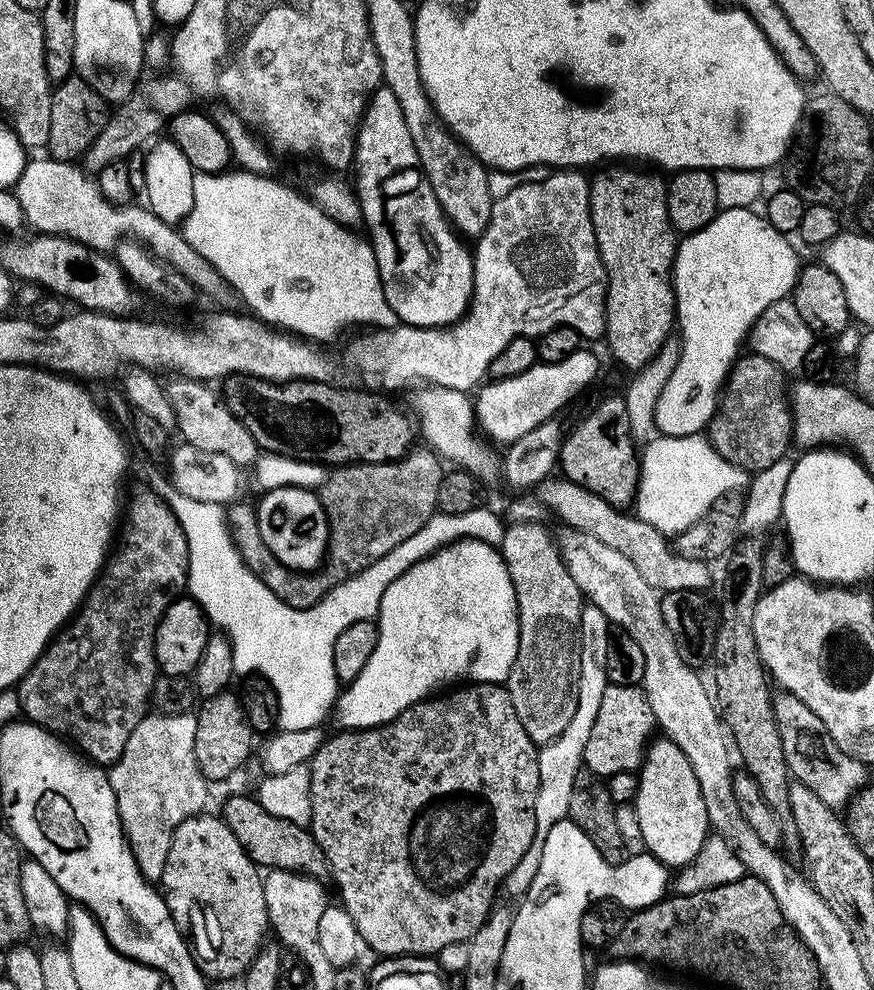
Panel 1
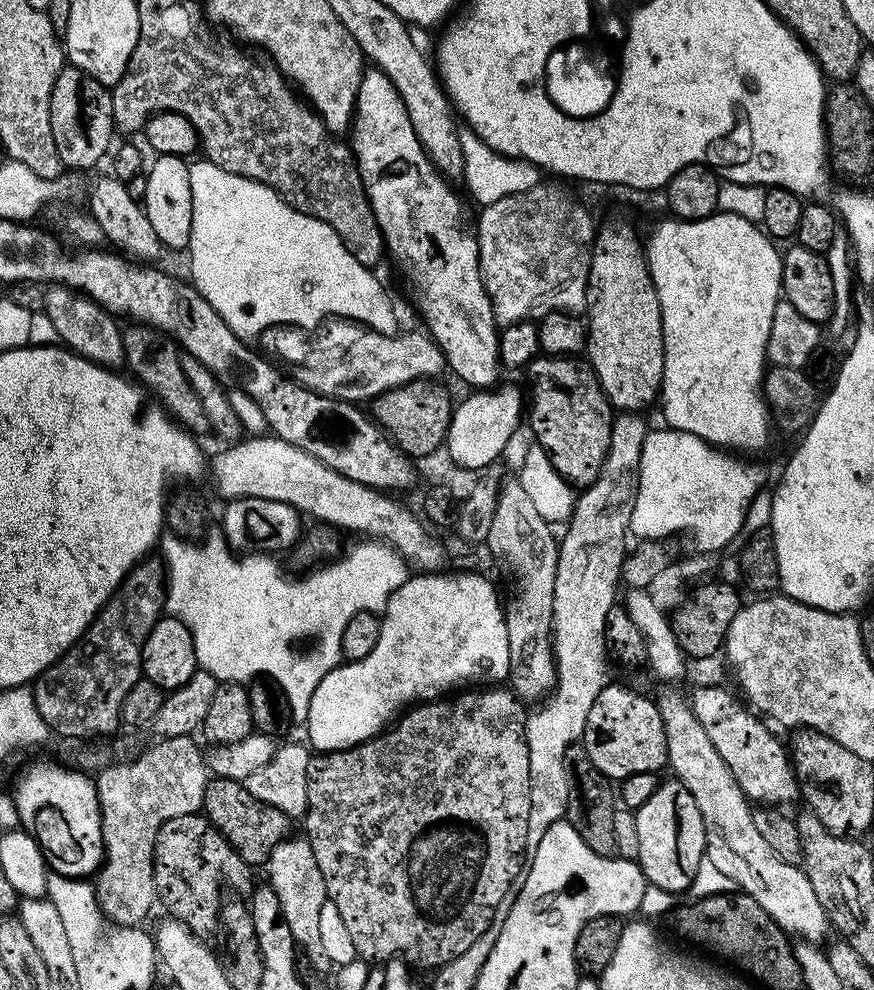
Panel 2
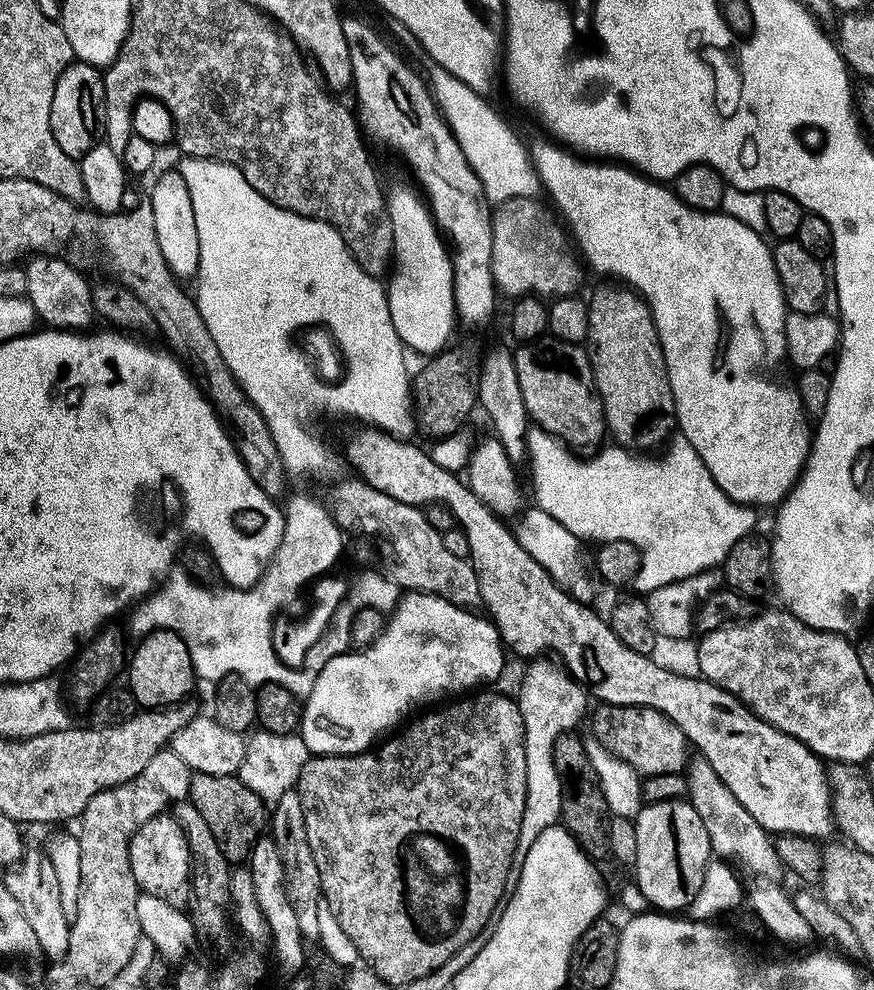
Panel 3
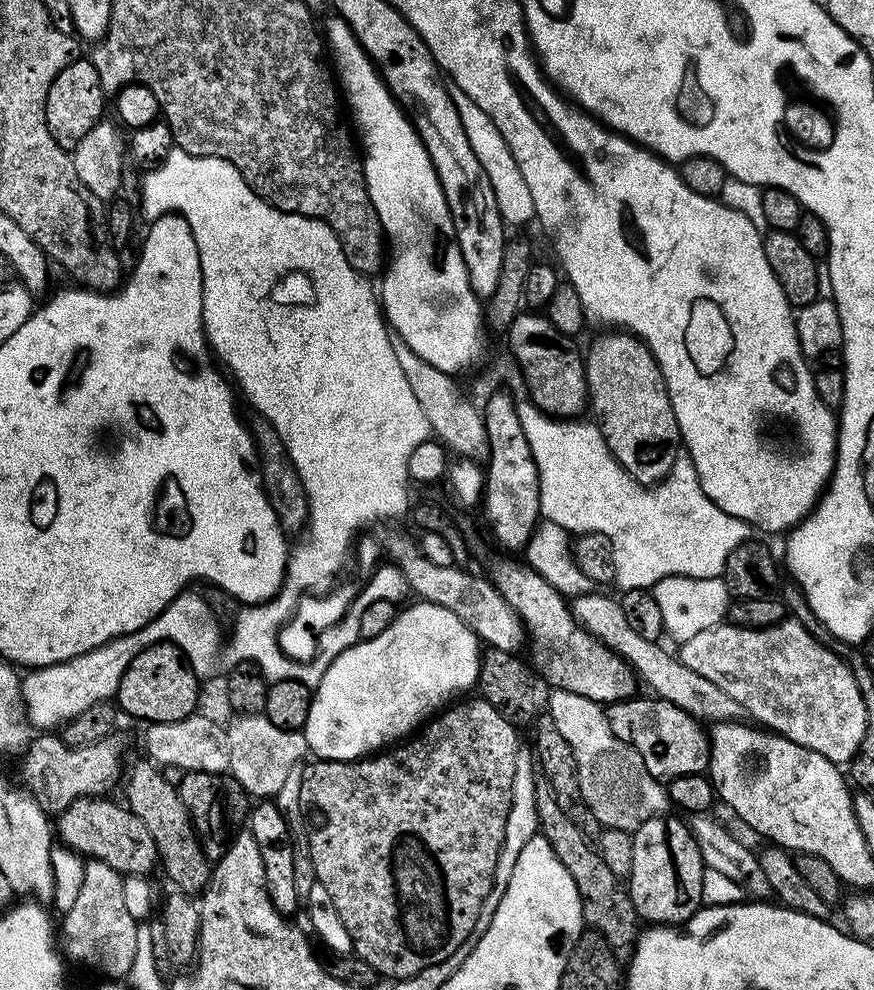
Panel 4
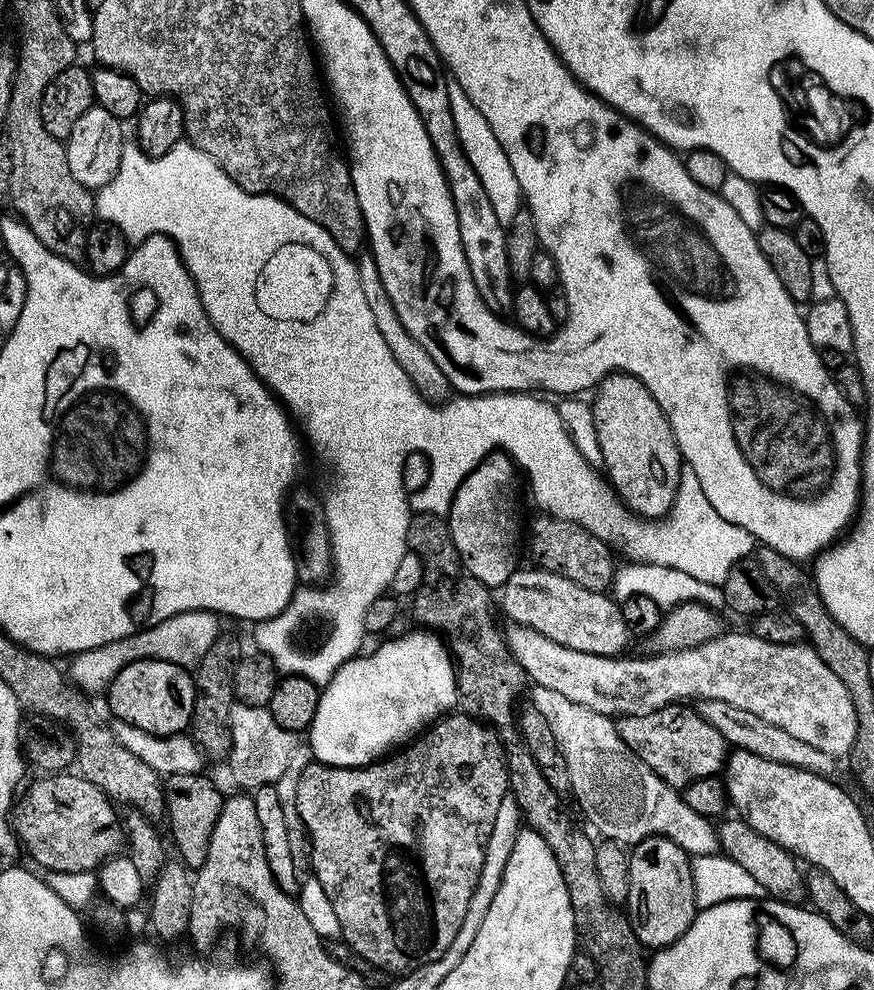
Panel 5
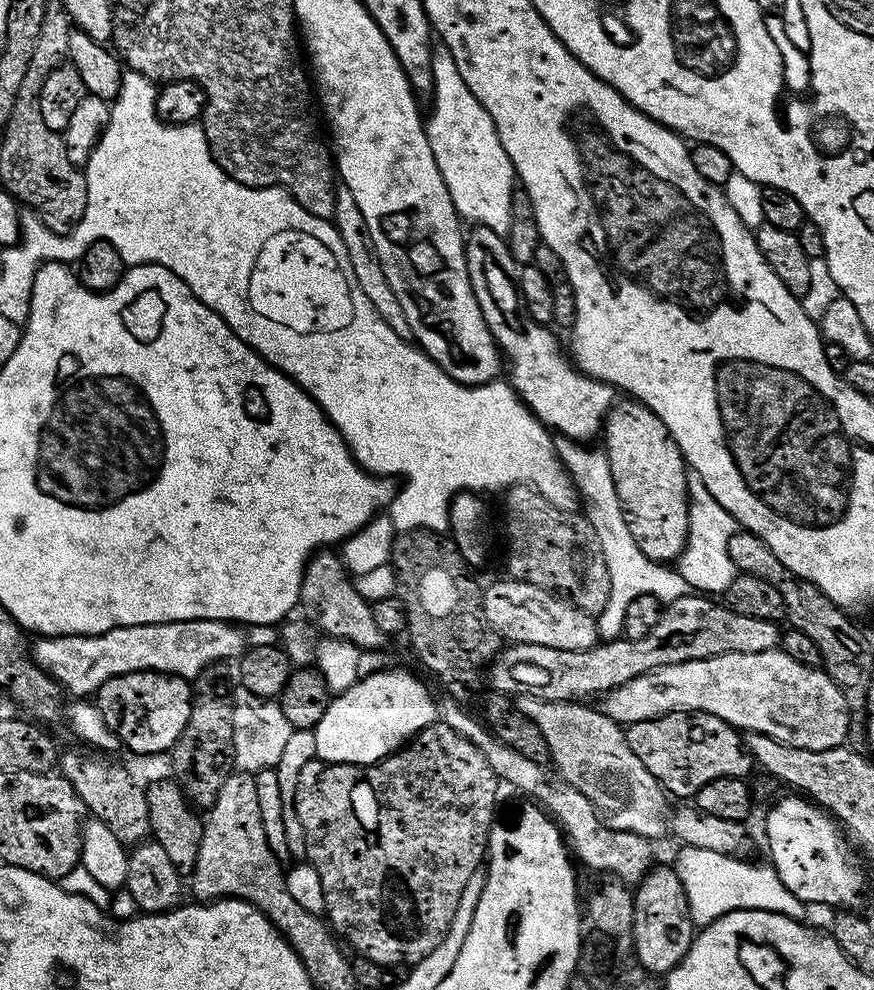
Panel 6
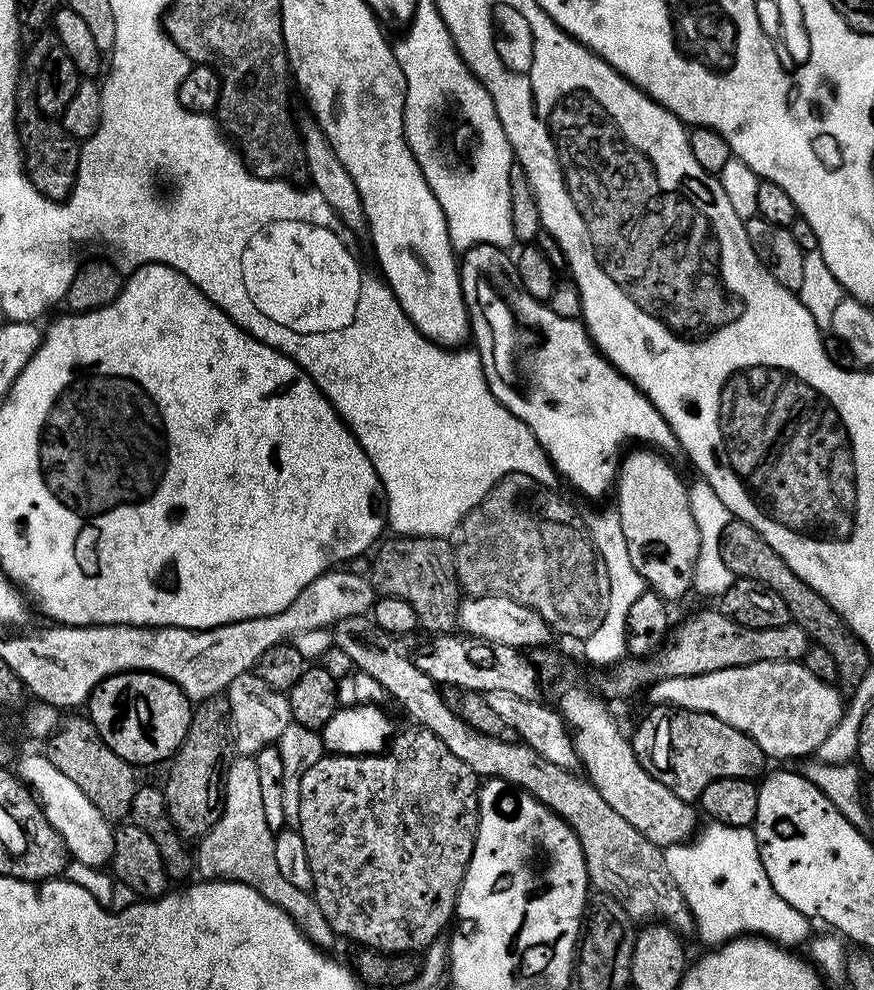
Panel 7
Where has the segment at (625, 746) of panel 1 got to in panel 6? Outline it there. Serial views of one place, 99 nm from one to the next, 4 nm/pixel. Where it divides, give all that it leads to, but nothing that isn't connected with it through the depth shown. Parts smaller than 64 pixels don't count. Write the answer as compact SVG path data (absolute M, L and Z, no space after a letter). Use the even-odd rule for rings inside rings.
M668 712L658 718L627 725L630 750L638 754L638 762L654 774L665 793L695 797L706 782L727 776L747 777L754 768L745 737L722 718L705 712Z

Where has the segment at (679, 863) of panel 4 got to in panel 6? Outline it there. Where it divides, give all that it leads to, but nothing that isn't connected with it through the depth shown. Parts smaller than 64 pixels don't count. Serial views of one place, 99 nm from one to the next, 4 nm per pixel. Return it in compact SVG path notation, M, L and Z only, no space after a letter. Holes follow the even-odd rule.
M653 866L635 885L632 898L634 906L634 930L632 947L641 968L653 974L667 974L690 950L694 925L688 913L686 894L675 867Z

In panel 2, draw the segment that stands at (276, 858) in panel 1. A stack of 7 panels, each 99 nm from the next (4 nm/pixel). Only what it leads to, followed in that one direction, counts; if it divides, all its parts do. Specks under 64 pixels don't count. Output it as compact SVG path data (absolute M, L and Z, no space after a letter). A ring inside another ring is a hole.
M209 779L202 812L250 866L263 865L274 846L290 836L290 817L274 806L266 806L266 802L258 802L258 798L254 798L254 794L250 794L250 790L246 790L244 783L239 780Z

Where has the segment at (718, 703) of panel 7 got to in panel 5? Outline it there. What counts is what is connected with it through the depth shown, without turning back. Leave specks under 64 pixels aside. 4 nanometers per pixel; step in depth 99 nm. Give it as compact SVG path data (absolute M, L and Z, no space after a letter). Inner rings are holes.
M512 624L509 629L504 632L504 640L516 661L524 668L525 677L533 685L546 686L546 690L563 694L570 698L570 702L578 702L578 706L586 706L603 716L641 716L677 702L717 700L730 702L742 710L750 710L750 714L758 714L758 718L764 719L765 722L774 722L774 726L782 726L782 730L794 734L794 738L799 738L801 742L806 742L810 746L818 746L818 750L837 758L847 757L854 742L854 702L850 702L850 694L846 694L842 678L838 678L838 674L834 674L834 670L830 670L830 666L826 666L826 662L818 658L816 651L804 642L762 642L762 638L753 636L751 631L728 630L724 635L697 648L681 652L648 654L645 655L645 660L624 660L625 658L615 656L599 656L586 654L582 650L570 650L570 646L562 646L538 634L538 630L530 630L521 624Z

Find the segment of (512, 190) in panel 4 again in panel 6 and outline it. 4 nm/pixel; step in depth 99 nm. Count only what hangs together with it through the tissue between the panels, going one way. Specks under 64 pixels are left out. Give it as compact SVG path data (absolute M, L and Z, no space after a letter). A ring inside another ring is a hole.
M442 47L432 53L432 113L426 116L426 131L433 151L438 170L453 198L457 214L461 221L473 220L473 225L489 228L501 234L507 233L510 226L510 198L514 187L512 159L506 154L502 142L498 138L498 130L486 114L482 102L470 94L470 86L462 82L462 74L458 74L458 66L454 66L454 58Z

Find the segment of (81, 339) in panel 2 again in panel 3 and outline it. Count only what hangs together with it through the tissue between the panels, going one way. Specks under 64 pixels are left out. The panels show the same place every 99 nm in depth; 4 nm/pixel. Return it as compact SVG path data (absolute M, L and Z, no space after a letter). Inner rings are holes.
M36 254L23 265L26 270L26 290L28 291L27 303L32 303L32 308L45 320L47 327L52 330L84 330L94 320L94 301L92 299L92 284L83 276L77 265L67 261L63 256L50 256Z

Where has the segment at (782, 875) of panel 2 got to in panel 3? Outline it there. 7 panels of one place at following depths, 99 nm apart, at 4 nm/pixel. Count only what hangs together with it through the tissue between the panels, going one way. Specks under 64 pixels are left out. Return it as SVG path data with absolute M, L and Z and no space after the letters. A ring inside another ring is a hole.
M692 758L689 759L686 775L687 799L692 801L694 810L698 810L698 818L702 818L702 826L706 826L706 834L710 834L713 853L737 865L740 863L752 876L765 876L779 881L782 865L776 853L773 837L762 826L758 826L758 822L754 822L754 818L750 818L750 813L738 803L738 798L734 798L734 794L726 790L726 782L718 778L714 766L710 766L710 762L706 759Z

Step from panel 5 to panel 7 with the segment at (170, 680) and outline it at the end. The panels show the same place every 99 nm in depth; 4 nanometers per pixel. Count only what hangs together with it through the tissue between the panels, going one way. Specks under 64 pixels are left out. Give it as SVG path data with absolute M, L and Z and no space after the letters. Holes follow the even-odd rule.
M120 672L102 681L88 696L86 715L98 730L102 742L128 764L160 764L171 761L190 730L194 704L176 685L157 672Z

